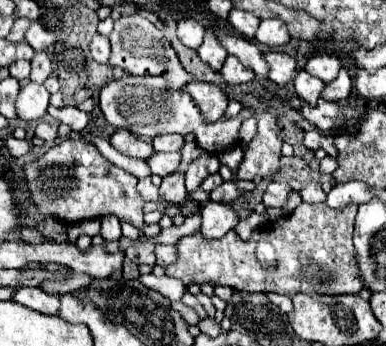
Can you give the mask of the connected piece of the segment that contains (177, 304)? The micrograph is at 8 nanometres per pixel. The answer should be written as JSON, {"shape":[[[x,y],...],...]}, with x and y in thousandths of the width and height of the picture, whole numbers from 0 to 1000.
{"shape":[[[448,870],[443,876],[443,893],[448,899],[459,899],[490,939],[510,939],[516,934],[516,916],[510,916],[510,905],[495,893],[495,887],[484,887],[484,882],[474,882],[469,870]]]}

